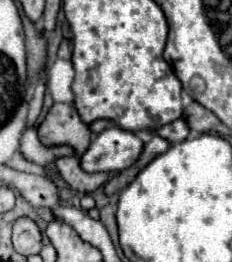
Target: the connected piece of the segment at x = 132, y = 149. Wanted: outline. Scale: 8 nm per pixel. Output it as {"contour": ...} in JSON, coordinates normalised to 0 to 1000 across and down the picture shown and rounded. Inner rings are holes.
{"contour":[[[483,477],[397,531],[379,576],[353,592],[353,645],[371,645],[379,660],[414,660],[414,653],[457,653],[466,660],[466,653],[552,645],[603,599],[612,561],[621,561],[621,546],[586,508]]]}

